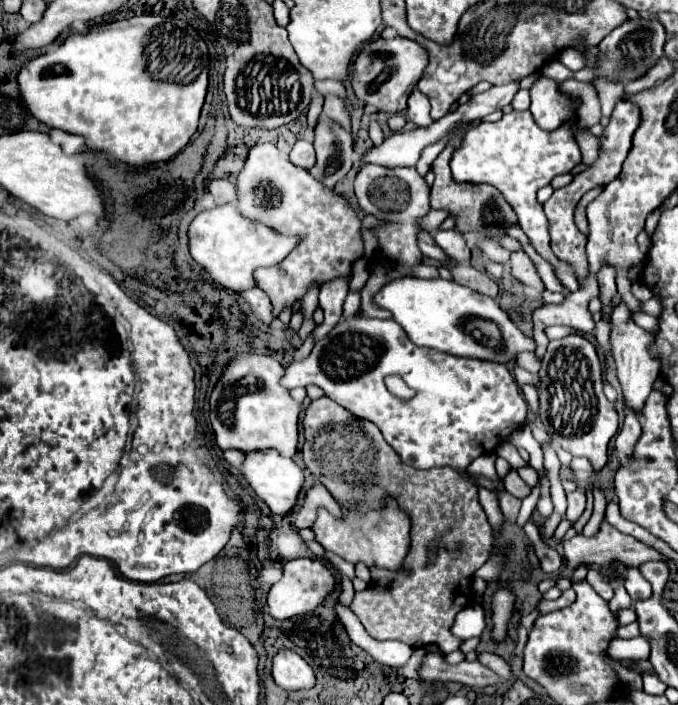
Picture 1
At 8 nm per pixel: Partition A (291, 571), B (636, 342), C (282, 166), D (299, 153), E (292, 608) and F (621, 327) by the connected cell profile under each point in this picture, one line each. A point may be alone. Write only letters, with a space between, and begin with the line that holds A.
A E
B F
C
D

